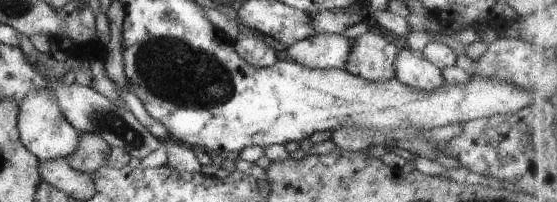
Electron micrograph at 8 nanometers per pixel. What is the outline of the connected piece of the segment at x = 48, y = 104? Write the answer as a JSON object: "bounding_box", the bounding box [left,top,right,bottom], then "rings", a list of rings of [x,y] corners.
{"bounding_box":[18,88,79,162],"rings":[[[35,88],[18,105],[18,133],[23,146],[39,162],[49,159],[67,158],[78,147],[79,133],[61,114],[58,98],[46,88]]]}

